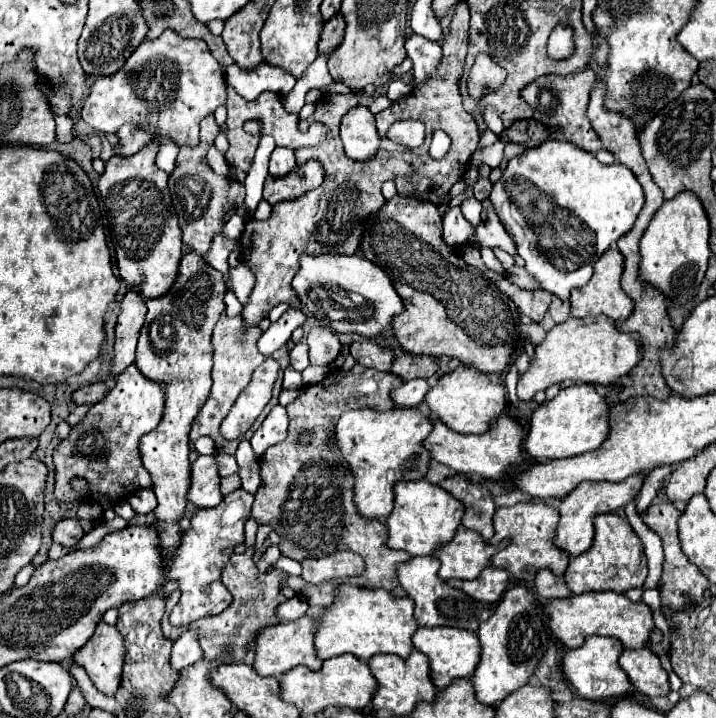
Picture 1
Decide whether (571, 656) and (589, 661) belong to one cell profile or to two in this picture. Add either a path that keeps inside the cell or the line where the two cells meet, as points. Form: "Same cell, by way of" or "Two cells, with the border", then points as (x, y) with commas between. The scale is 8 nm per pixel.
Same cell, by way of (580, 661)

